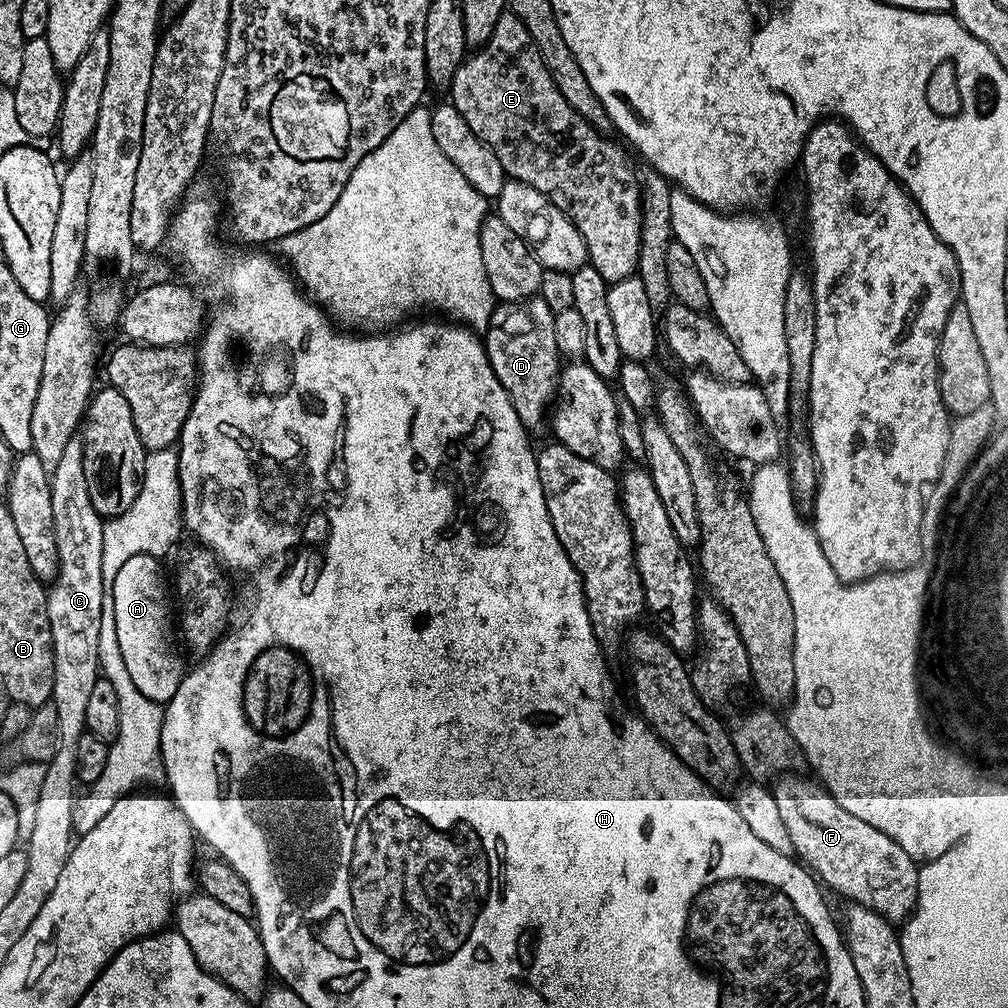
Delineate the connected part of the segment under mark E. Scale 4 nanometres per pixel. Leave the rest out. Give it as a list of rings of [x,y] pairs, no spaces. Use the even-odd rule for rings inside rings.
[[[505,10],[487,42],[465,55],[452,79],[451,92],[451,104],[466,118],[466,126],[474,130],[476,137],[494,150],[494,158],[502,162],[505,177],[534,186],[534,190],[546,194],[551,204],[570,218],[586,242],[591,268],[598,270],[609,285],[636,272],[642,230],[638,172],[636,176],[627,154],[614,141],[607,140],[601,129],[586,122],[586,118],[558,94],[558,86],[554,86],[554,78],[550,78],[550,70],[546,70],[542,62],[542,54],[538,54],[538,46],[534,46],[526,26],[522,26],[517,16]]]

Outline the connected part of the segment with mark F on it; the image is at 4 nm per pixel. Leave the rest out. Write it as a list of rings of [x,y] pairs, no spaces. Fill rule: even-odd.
[[[785,774],[775,781],[772,788],[772,797],[774,802],[778,802],[782,823],[790,834],[793,853],[805,868],[815,873],[825,889],[833,888],[838,895],[845,896],[845,901],[862,904],[893,922],[907,921],[916,909],[918,898],[920,869],[917,861],[913,860],[910,854],[906,854],[906,850],[902,850],[902,846],[894,842],[894,838],[886,838],[886,834],[882,834],[882,830],[874,830],[870,822],[854,818],[850,810],[842,810],[842,806],[838,806],[827,788],[815,779],[812,780],[803,780],[800,774]]]

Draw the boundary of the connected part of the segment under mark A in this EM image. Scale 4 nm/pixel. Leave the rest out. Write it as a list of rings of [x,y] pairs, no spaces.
[[[138,554],[118,570],[118,578],[114,578],[114,626],[118,626],[118,646],[134,686],[138,686],[146,698],[164,706],[174,698],[186,675],[186,667],[172,641],[174,608],[168,605],[170,588],[164,585],[160,564],[157,557]]]

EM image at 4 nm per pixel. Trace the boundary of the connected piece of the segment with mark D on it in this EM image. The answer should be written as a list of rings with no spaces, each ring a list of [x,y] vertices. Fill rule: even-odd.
[[[540,295],[527,300],[500,302],[492,309],[492,317],[482,336],[490,366],[502,382],[502,390],[510,398],[518,418],[525,428],[535,430],[544,420],[544,411],[558,395],[562,357],[554,338],[556,313],[546,306]]]

